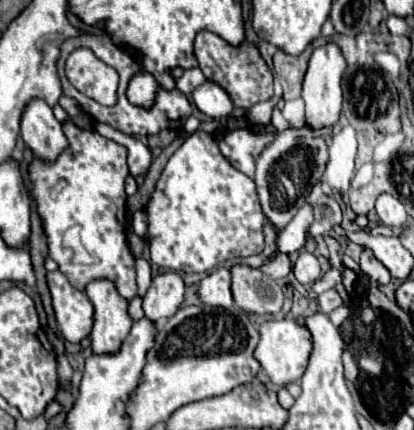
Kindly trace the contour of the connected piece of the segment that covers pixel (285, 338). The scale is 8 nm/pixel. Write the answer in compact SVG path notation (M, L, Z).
M285 317L279 321L261 323L259 333L261 333L261 341L259 341L259 347L255 349L255 357L259 359L259 363L271 377L271 381L275 385L287 385L287 383L297 381L303 375L303 371L307 369L309 355L313 349L313 343L311 343L313 337L311 337L309 329L301 321Z

